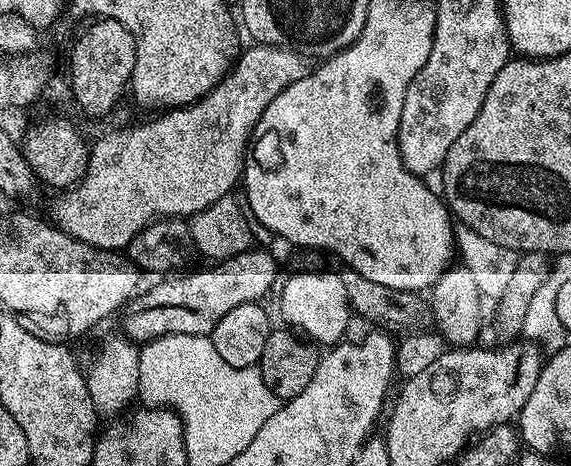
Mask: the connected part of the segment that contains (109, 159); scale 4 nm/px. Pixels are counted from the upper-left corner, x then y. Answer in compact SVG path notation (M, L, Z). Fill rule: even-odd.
M254 43L249 47L253 48L247 49L246 52L244 49L234 59L233 67L230 68L229 73L207 95L201 97L200 100L196 100L195 103L186 104L184 108L174 108L166 111L164 114L158 115L161 117L151 124L139 128L129 128L126 132L109 132L102 140L92 141L87 170L79 183L74 184L72 188L62 191L58 195L61 197L53 204L52 223L60 228L62 232L67 233L68 236L75 238L79 242L101 248L104 252L117 252L118 250L128 249L131 238L135 238L135 234L142 232L154 220L190 218L196 215L197 212L207 210L208 207L211 207L213 203L224 196L230 195L234 191L232 188L236 184L238 187L239 181L242 179L245 166L245 150L249 146L249 135L253 132L253 127L257 125L257 120L263 114L263 110L267 110L267 106L271 106L271 102L275 102L275 98L279 98L279 94L283 94L283 90L287 90L287 86L299 82L299 78L307 78L311 71L310 57L301 56L290 48L280 48L279 46L259 43Z

